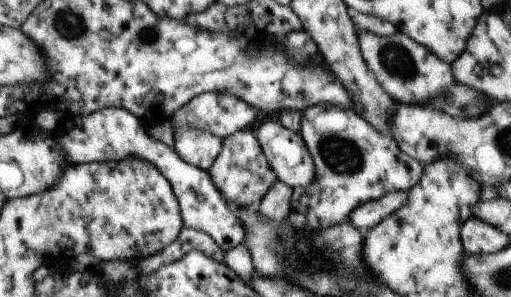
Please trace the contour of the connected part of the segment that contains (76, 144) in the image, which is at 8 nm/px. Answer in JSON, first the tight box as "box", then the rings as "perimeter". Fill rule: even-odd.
{"box":[57,107,246,251],"perimeter":[[[104,107],[86,116],[75,116],[66,120],[57,131],[58,144],[69,165],[93,162],[120,162],[134,155],[138,160],[152,164],[164,178],[168,179],[177,198],[183,226],[206,232],[224,251],[238,246],[246,236],[242,221],[234,209],[222,198],[210,175],[196,166],[184,162],[175,149],[152,138],[143,129],[140,119],[126,108]]]}

